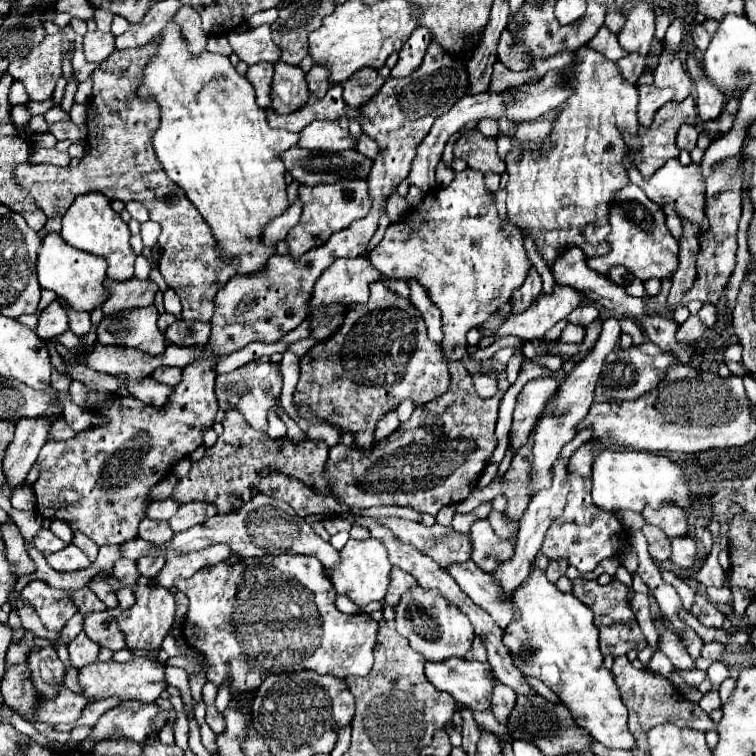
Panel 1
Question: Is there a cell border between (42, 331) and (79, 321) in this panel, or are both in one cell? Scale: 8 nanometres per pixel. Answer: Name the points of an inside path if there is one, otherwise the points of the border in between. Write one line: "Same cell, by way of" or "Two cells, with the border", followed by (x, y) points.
Two cells, with the border (56, 300), (59, 301), (67, 309), (67, 314), (69, 315), (70, 330)

